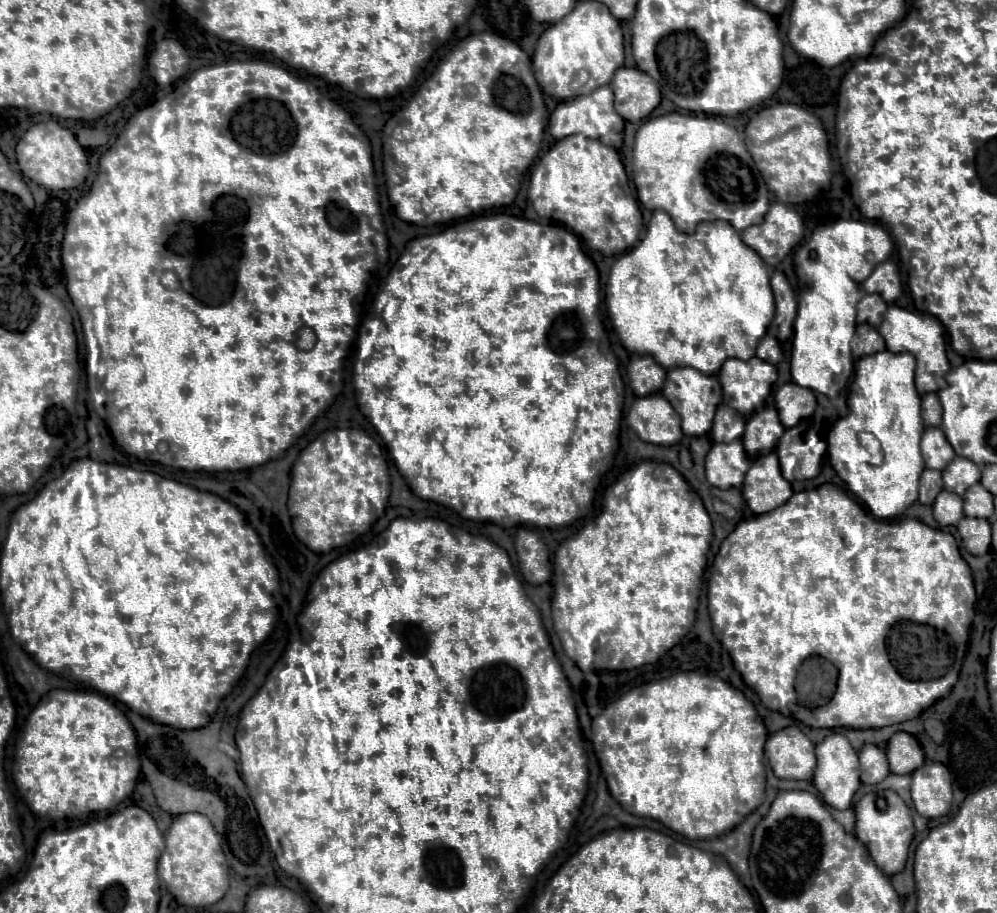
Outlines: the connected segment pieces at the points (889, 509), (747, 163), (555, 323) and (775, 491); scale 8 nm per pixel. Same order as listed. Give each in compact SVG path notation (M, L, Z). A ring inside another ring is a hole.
M882 350L856 360L846 406L848 414L838 418L828 434L828 458L836 474L848 484L876 518L902 514L918 498L918 480L924 470L920 438L924 422L920 414L920 394L914 386L914 356L908 352ZM860 432L872 432L884 452L880 466L868 462L868 450L858 442Z
M672 112L672 114L664 114L664 116L658 116L658 118L650 118L646 120L638 132L636 132L636 142L634 142L634 160L632 160L632 174L634 174L634 184L636 184L636 192L638 192L638 200L642 202L644 208L648 210L666 210L670 214L670 218L674 218L674 224L680 232L686 232L686 234L692 234L696 230L696 226L700 222L712 222L712 220L726 220L730 222L736 230L744 230L746 226L752 226L754 222L762 222L766 210L768 210L768 188L762 180L762 176L758 174L756 166L754 166L754 160L752 156L748 154L746 150L746 144L742 148L742 138L738 136L738 132L718 120L714 120L712 116L698 116L698 114L678 114L678 112Z
M508 214L477 216L476 218L464 220L464 222L458 222L458 224L452 224L452 226L444 228L438 234L420 236L420 238L408 242L404 256L393 267L390 270L390 274L380 282L381 287L379 287L379 292L377 292L372 304L372 313L370 313L370 316L363 315L364 320L362 319L363 322L361 321L360 326L358 326L358 350L356 364L354 364L353 385L360 411L364 416L370 418L370 422L378 430L378 434L382 436L390 456L394 458L400 474L406 478L410 490L422 500L432 500L432 502L442 504L442 506L448 507L453 511L458 510L459 515L465 519L480 520L480 522L488 521L496 524L504 522L504 526L507 525L510 528L518 526L556 528L572 524L576 518L586 516L590 512L590 504L592 504L592 498L594 498L594 492L600 481L600 476L610 467L613 454L617 448L616 440L622 417L621 407L624 396L624 383L616 367L618 366L616 356L612 354L612 350L606 350L606 346L602 346L602 344L606 344L606 340L604 340L606 334L604 334L602 324L600 324L598 314L596 314L598 312L598 302L600 302L598 280L596 280L598 270L596 270L594 262L582 252L578 238L568 228L564 228L560 224L542 225L538 224L538 222L532 222L532 220Z
M774 452L760 456L744 478L744 500L754 514L764 514L778 508L792 496L792 486L782 478L778 456Z

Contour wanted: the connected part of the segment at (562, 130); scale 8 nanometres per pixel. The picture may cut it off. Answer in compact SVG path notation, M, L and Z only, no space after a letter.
M600 86L586 96L576 96L572 100L560 102L550 116L550 134L554 138L566 138L570 134L584 134L584 136L596 138L612 148L620 148L622 136L624 136L624 120L614 110L614 94L610 94L610 88Z

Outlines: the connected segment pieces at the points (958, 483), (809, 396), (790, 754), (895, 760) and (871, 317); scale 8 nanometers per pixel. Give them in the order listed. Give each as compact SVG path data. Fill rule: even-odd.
M954 458L944 470L942 470L942 478L944 478L944 488L956 494L964 494L972 484L980 482L980 468L970 462L968 458Z
M788 382L776 392L776 408L780 414L780 422L790 428L796 426L802 418L812 416L816 408L816 396L812 390Z
M788 726L770 734L764 754L778 778L812 780L816 762L814 744L798 726Z
M896 732L888 740L886 754L892 774L910 774L924 764L924 752L918 740L908 732Z
M864 294L862 300L858 302L858 322L866 322L866 324L878 328L884 318L886 308L888 306L880 294Z

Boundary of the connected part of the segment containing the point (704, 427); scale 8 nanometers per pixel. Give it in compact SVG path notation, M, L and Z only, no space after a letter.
M672 368L672 370L668 370L662 394L674 406L674 410L680 414L684 434L702 436L702 434L710 432L714 412L722 400L720 382L714 376L706 376L694 368Z

